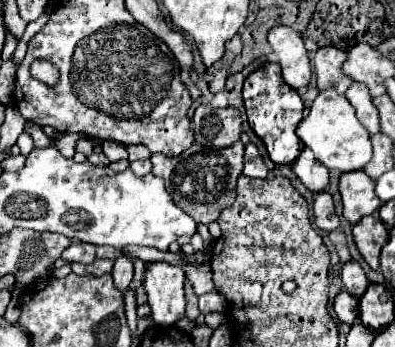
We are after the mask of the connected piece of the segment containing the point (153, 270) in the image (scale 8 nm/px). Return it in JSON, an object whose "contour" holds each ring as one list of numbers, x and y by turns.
{"contour":[[154,262,150,264,150,270,146,272,146,294,148,294,148,304,152,310,152,320,158,326,170,326,170,322,178,322,184,318,186,310,186,296,184,296,184,270,178,266,170,266,166,262]]}

